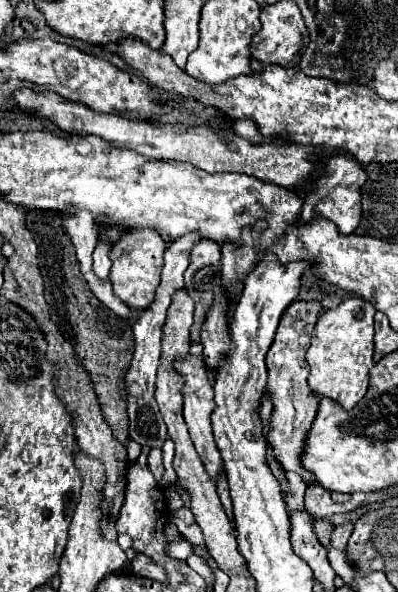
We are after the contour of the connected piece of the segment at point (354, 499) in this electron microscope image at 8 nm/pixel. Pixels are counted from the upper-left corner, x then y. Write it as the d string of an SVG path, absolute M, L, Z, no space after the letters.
M311 485L305 491L305 509L313 517L327 517L333 513L349 513L361 507L361 503L371 503L375 501L375 493L353 493L349 503L333 503L331 493L319 485Z

